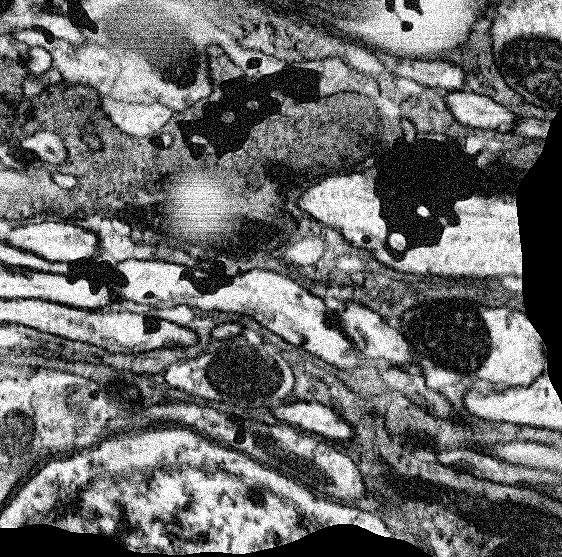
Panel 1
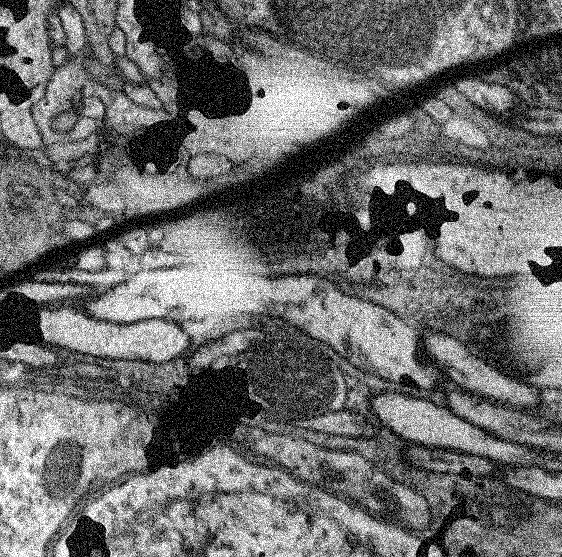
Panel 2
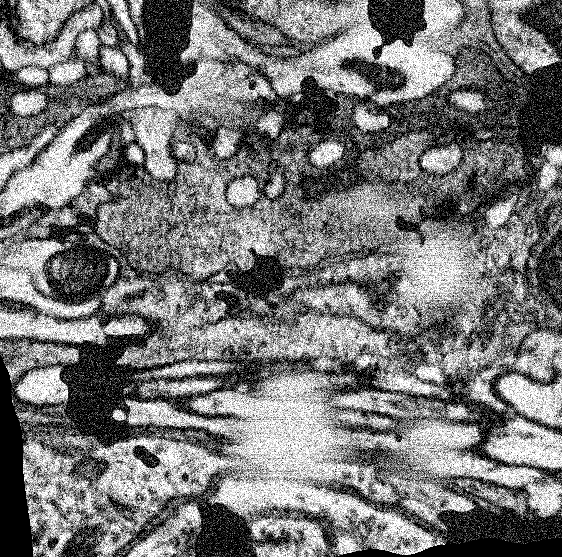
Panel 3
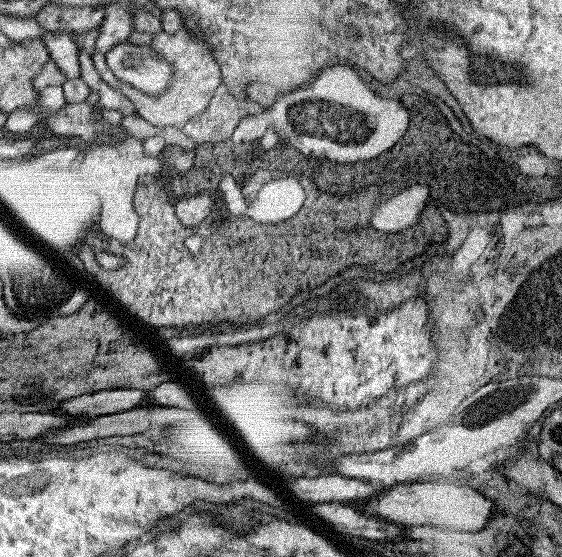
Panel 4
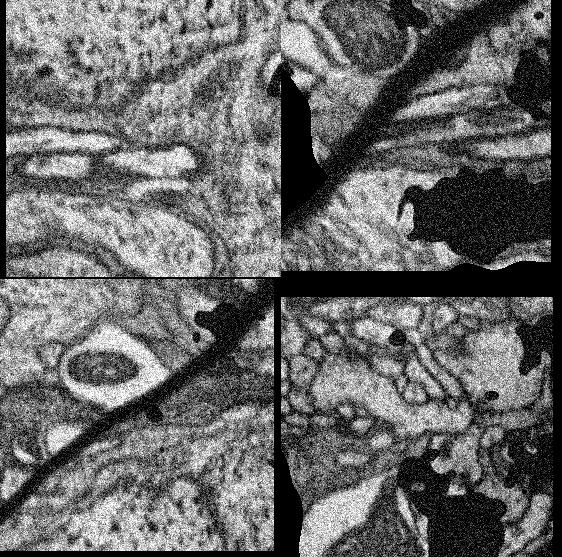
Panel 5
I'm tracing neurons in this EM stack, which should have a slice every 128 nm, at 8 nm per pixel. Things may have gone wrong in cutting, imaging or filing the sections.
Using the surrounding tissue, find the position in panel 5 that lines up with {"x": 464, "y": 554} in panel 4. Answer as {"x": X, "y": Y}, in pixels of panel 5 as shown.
{"x": 271, "y": 211}

